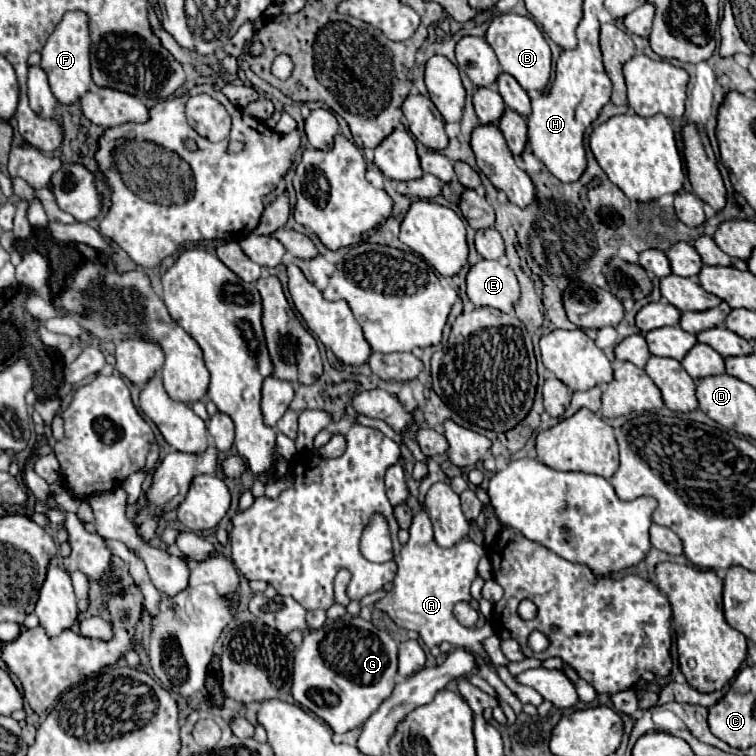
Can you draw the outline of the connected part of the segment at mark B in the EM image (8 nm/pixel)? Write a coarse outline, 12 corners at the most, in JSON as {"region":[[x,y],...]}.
{"region":[[529,16],[493,18],[485,40],[523,90],[543,90],[551,50]]}

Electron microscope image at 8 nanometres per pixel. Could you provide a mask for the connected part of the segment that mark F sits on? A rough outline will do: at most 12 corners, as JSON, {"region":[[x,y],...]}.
{"region":[[67,12],[41,50],[55,98],[77,102],[91,86],[85,12]]}

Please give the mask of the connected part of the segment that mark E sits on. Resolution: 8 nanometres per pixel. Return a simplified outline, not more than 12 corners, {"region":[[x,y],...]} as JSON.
{"region":[[479,260],[467,272],[477,308],[513,312],[519,284],[507,264]]}

